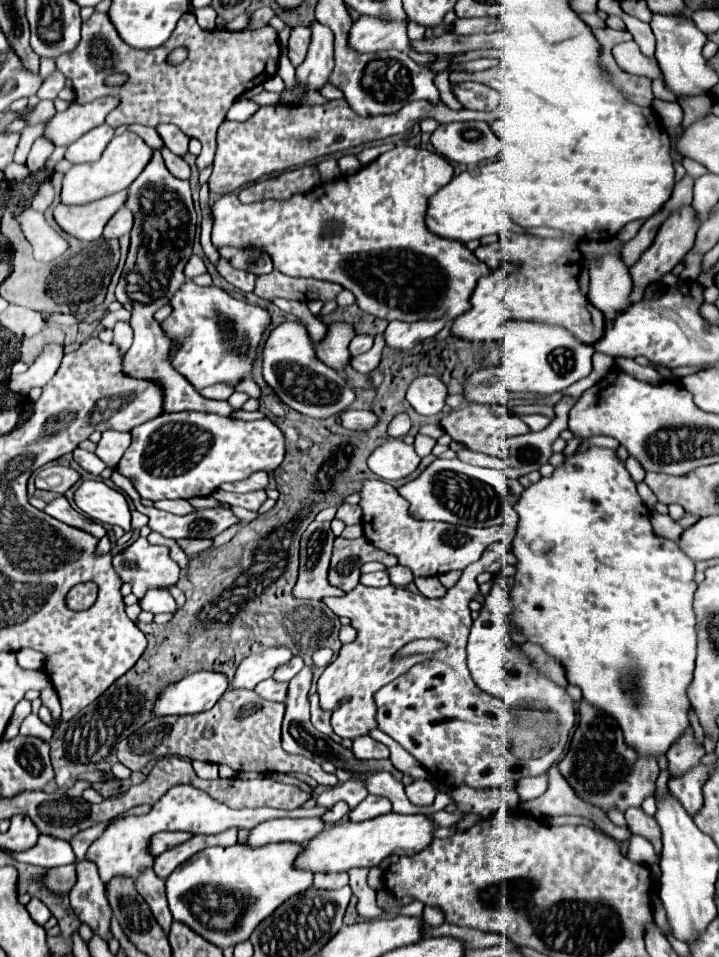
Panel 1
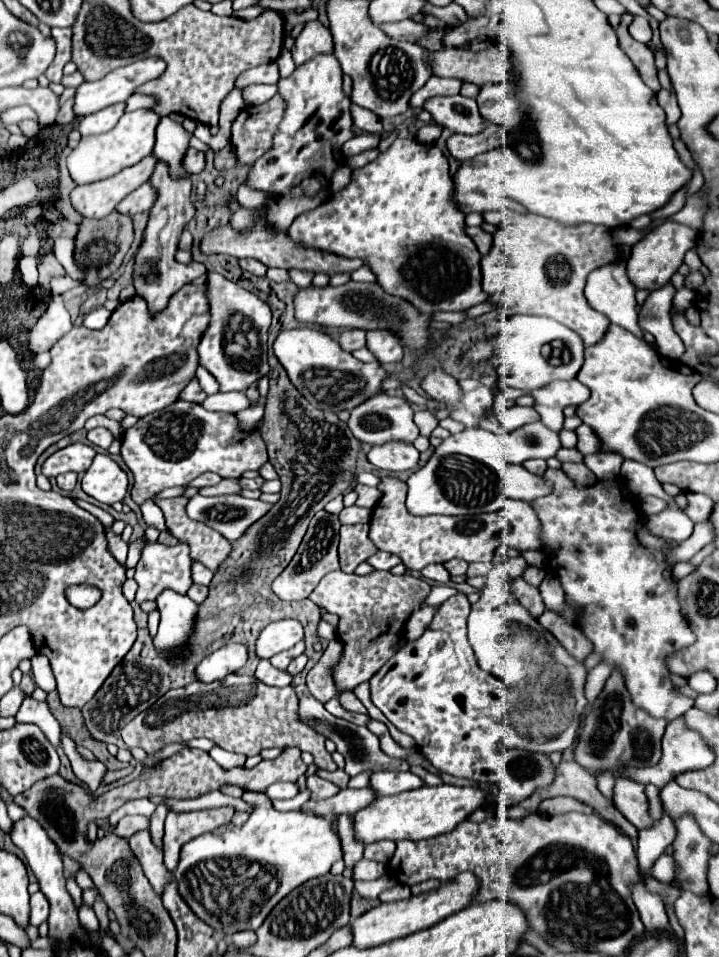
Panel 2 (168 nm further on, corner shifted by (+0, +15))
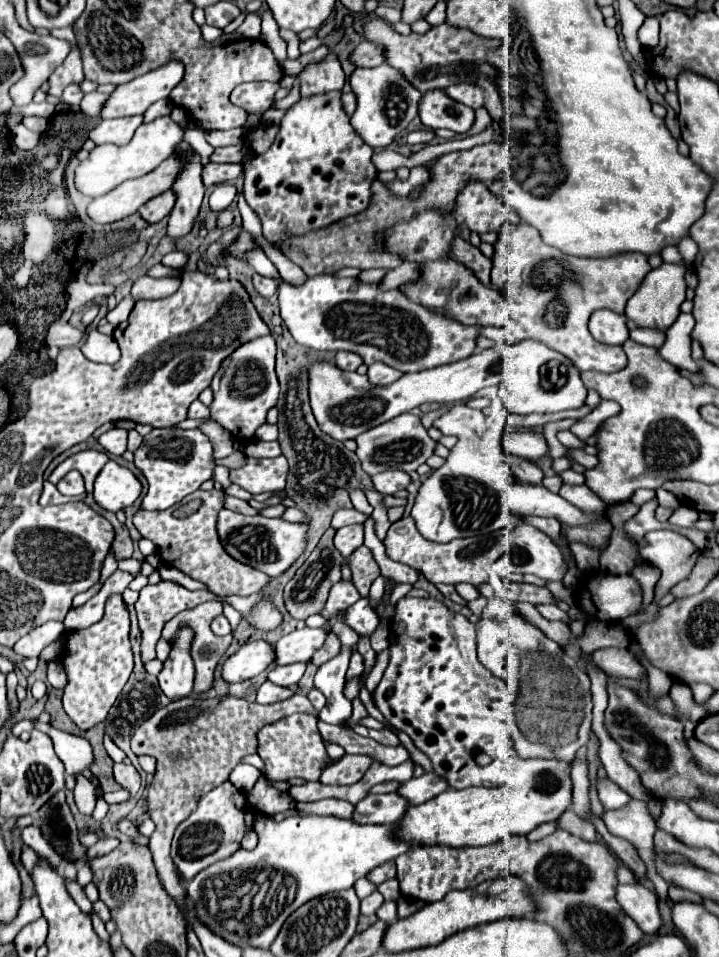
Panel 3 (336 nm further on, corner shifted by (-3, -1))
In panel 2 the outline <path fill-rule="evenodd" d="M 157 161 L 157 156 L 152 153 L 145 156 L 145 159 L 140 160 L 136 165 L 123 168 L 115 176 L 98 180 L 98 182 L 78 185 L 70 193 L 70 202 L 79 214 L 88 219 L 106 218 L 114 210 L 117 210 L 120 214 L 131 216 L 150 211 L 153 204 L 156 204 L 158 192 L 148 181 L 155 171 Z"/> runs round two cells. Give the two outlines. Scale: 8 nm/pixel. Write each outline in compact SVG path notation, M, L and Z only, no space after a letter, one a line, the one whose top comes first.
M152 153L136 165L123 168L115 176L78 185L70 193L70 202L84 218L106 218L127 195L148 183L157 161L157 156Z
M146 183L127 195L127 197L116 206L116 210L120 214L129 214L131 216L147 212L150 211L153 204L156 204L157 197L157 189L155 189L152 184Z

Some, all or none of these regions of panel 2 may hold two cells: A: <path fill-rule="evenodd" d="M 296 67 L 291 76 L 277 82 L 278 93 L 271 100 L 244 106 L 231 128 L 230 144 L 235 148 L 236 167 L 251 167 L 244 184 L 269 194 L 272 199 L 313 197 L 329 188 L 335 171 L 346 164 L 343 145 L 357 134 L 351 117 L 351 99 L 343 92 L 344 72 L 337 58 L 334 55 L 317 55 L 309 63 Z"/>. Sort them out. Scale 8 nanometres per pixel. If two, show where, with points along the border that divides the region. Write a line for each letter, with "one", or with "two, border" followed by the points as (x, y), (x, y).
A: two, border (278, 93), (283, 102), (283, 113), (280, 121), (274, 129), (268, 149), (249, 165)

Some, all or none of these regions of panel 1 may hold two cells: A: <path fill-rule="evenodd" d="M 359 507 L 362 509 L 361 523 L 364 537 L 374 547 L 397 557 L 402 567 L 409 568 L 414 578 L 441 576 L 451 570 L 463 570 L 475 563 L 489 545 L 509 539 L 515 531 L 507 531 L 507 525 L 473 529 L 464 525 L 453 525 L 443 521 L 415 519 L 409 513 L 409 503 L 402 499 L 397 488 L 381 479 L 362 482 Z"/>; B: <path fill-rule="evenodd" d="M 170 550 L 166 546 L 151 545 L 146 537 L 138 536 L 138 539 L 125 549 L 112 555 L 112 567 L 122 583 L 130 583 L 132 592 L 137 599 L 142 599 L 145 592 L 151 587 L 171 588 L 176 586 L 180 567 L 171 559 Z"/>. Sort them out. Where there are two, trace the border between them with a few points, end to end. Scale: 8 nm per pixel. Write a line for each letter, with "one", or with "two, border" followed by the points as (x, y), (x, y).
A: one
B: one

